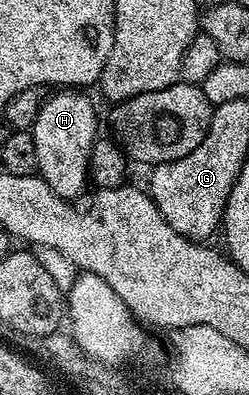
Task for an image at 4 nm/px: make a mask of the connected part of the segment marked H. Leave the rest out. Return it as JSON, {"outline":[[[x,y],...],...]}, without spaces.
{"outline":[[[74,87],[51,92],[42,102],[32,130],[39,159],[38,173],[52,192],[67,199],[78,199],[74,197],[80,196],[86,189],[86,181],[88,185],[91,180],[90,156],[100,136],[98,113],[82,93],[85,92]]]}

